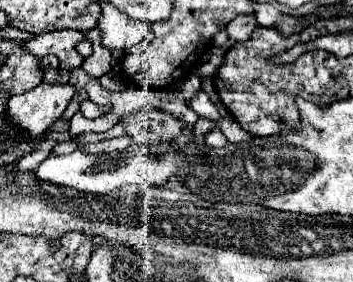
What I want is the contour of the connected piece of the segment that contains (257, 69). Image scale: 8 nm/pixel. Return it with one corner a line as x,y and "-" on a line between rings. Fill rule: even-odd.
256,28
252,36
246,42
234,44
216,74
214,86
220,102
226,106
226,110
232,114
232,118
252,136
272,136
280,122
298,126
298,108
294,98
298,96
298,88
290,84
290,64
288,66
274,66
268,60
274,54
280,54
296,44
300,44
300,38
310,38
312,30
304,30
292,36
284,36
278,30
272,28

